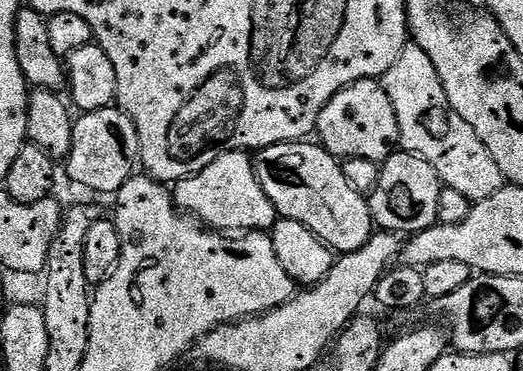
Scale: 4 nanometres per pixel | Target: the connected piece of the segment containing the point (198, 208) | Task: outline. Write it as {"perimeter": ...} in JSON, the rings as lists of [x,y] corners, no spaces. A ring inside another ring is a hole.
{"perimeter":[[[247,151],[222,153],[209,167],[197,171],[191,177],[174,186],[175,204],[184,214],[190,215],[206,228],[222,231],[227,235],[242,235],[256,231],[270,231],[277,214],[269,195],[257,179],[255,162]]]}

